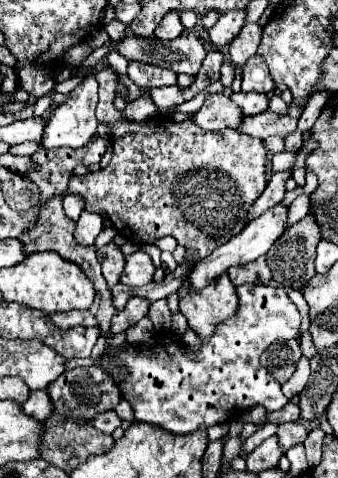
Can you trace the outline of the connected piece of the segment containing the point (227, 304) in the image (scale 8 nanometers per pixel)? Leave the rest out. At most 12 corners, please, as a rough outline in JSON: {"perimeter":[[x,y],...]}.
{"perimeter":[[226,273],[198,292],[178,289],[180,311],[200,339],[238,309]]}

